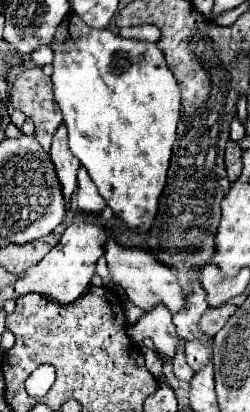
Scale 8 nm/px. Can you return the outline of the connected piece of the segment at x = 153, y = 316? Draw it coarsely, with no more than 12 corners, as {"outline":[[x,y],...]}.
{"outline":[[158,303],[128,329],[150,337],[156,351],[174,357],[178,335],[166,305]]}

